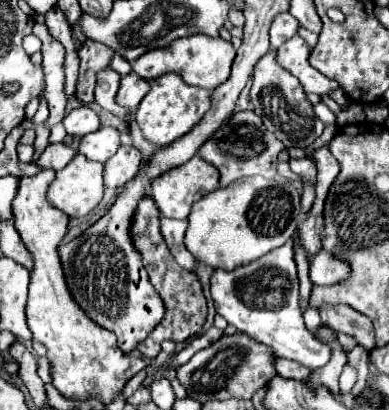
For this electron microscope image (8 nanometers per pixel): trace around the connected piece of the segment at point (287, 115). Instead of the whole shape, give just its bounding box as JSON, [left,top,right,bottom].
[249,51,325,147]

